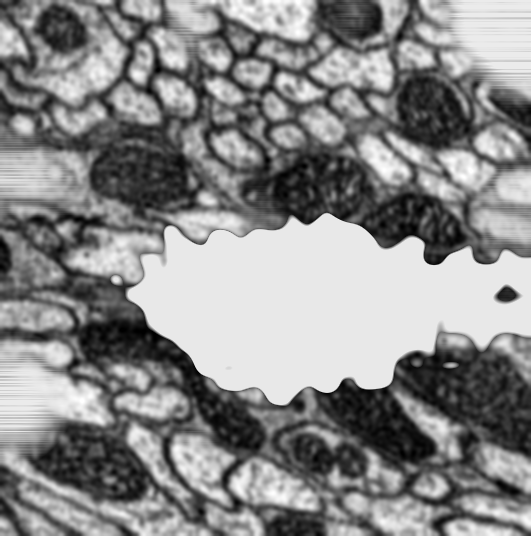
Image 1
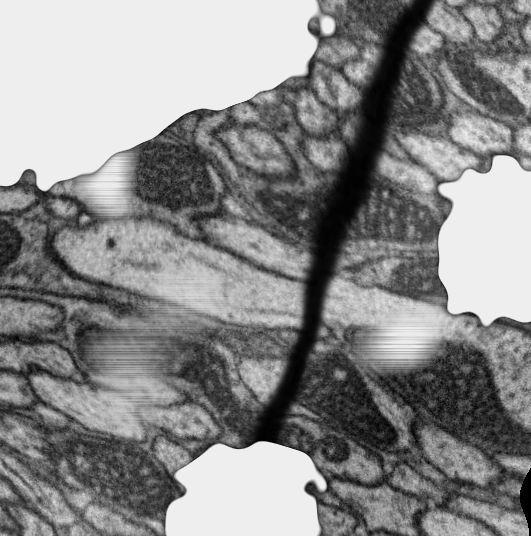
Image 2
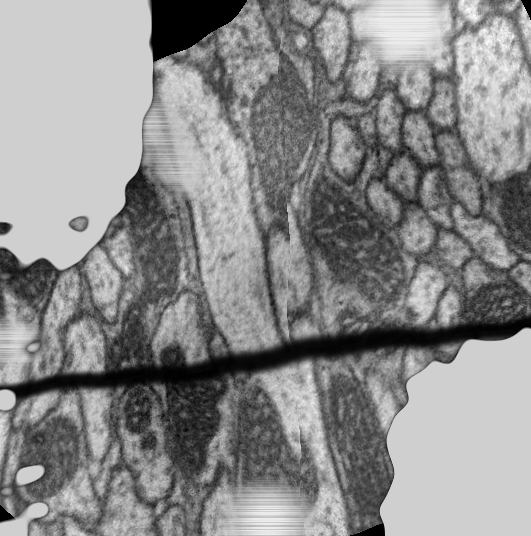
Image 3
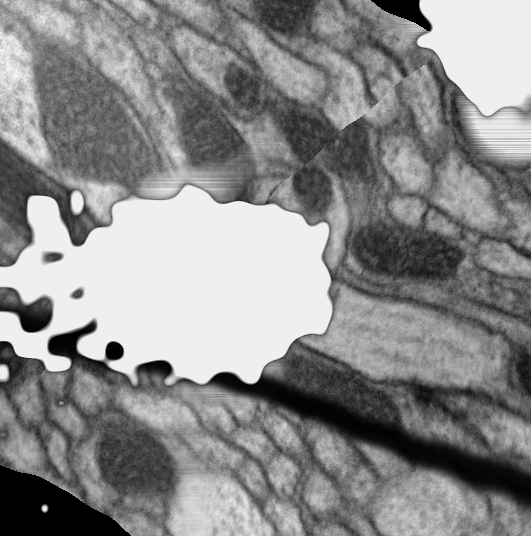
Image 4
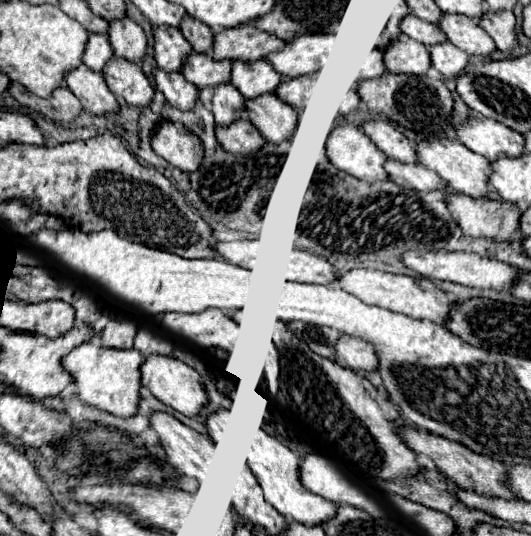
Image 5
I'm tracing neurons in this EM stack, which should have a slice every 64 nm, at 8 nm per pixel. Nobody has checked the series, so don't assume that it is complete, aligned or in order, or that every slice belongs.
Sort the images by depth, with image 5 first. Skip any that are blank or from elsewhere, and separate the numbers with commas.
5, 4, 3, 2, 1

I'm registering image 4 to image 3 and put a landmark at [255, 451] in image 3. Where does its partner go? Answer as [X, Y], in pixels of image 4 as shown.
[131, 143]

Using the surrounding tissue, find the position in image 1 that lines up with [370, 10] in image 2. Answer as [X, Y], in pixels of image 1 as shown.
[334, 12]

